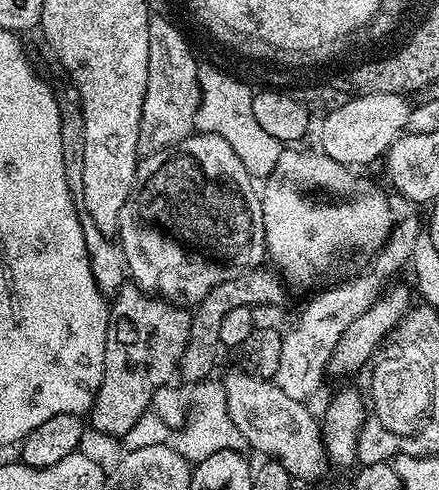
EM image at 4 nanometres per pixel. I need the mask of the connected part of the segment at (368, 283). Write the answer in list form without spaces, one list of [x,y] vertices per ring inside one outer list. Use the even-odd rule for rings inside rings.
[[[406,217],[395,222],[393,230],[381,248],[373,254],[372,267],[336,287],[318,294],[301,313],[290,331],[286,331],[281,343],[280,364],[273,382],[292,400],[309,402],[326,377],[330,359],[346,328],[379,299],[384,285],[382,281],[396,274],[412,260],[418,235],[422,232],[422,221]]]

